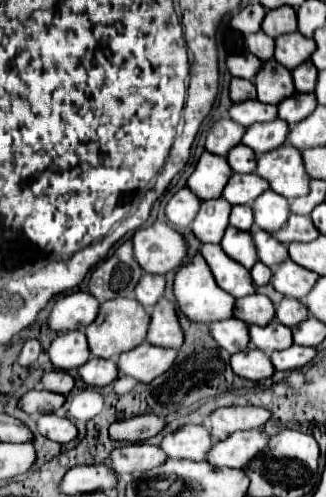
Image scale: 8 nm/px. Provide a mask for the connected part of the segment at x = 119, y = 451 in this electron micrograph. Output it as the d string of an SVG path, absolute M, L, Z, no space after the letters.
M135 443L135 445L121 445L111 453L111 469L121 473L135 473L135 471L149 471L159 467L167 461L167 453L157 445Z

